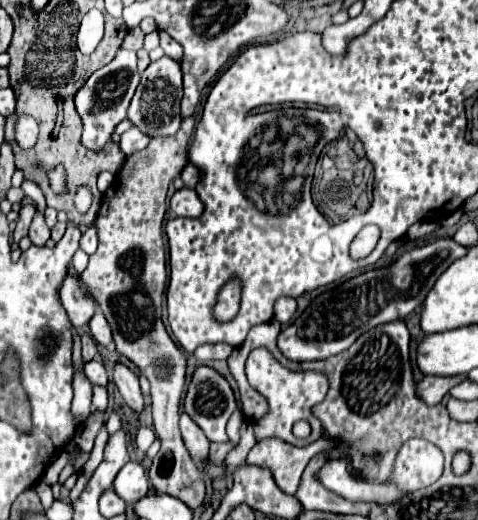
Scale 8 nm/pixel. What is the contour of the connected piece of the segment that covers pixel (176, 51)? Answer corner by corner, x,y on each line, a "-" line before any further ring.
159,32
159,36
161,36
161,48
163,48
163,52
169,58
173,58
175,62
181,62
183,60
183,48
175,40
171,40
171,36
167,36
165,32

